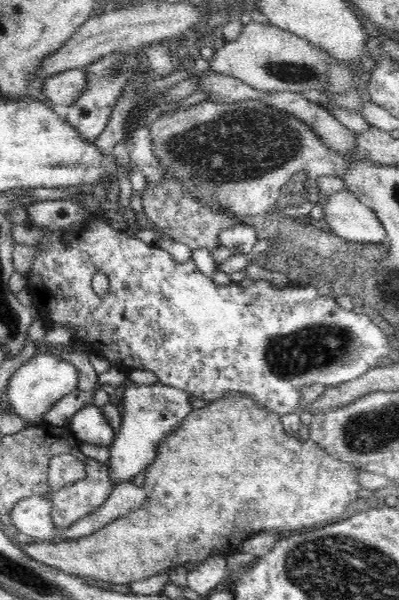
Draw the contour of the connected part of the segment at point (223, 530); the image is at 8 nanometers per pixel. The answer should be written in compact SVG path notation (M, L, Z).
M227 393L225 397L221 397L217 401L211 401L208 404L206 408L193 409L183 419L183 423L179 425L179 430L176 430L170 437L160 443L156 461L152 462L152 465L144 472L146 482L142 489L145 489L148 499L143 508L135 510L133 513L127 513L123 517L117 517L115 521L111 521L103 529L87 537L61 543L17 543L18 546L35 561L39 561L53 569L59 569L64 573L69 573L71 576L86 576L113 584L124 584L169 573L174 568L186 566L189 562L201 563L212 552L235 553L238 551L243 538L263 530L271 530L271 532L277 532L277 534L285 536L297 533L300 529L311 529L314 525L321 527L321 523L325 523L325 526L334 524L339 522L339 517L347 511L347 507L350 504L359 500L358 491L361 488L360 483L358 483L359 475L364 472L359 466L355 466L353 462L341 462L331 457L323 448L317 446L315 442L311 442L311 439L303 442L298 434L285 434L281 416L273 411L264 409L262 405L255 403L246 393Z

